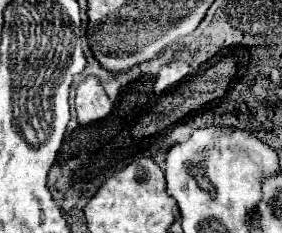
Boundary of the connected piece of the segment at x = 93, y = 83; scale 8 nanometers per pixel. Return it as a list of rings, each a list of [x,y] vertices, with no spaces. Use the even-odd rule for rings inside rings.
[[[87,76],[77,86],[75,110],[77,110],[79,126],[87,126],[91,122],[99,122],[99,120],[109,118],[113,104],[109,102],[105,90],[101,88],[101,84],[95,76]]]

